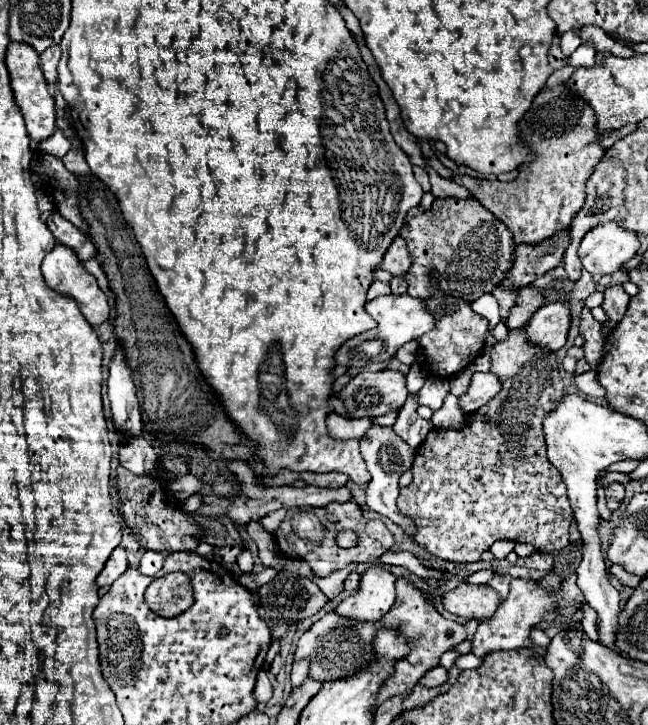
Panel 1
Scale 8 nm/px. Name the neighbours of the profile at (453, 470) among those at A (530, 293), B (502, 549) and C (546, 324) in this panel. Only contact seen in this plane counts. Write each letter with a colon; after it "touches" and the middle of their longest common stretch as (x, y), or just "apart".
A: touches (519, 327)
B: touches (502, 539)
C: touches (537, 344)

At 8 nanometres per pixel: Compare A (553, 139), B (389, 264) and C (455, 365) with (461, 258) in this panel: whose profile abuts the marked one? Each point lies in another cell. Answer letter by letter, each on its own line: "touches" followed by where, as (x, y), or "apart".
A: touches (496, 217)
B: touches (409, 254)
C: touches (451, 295)

